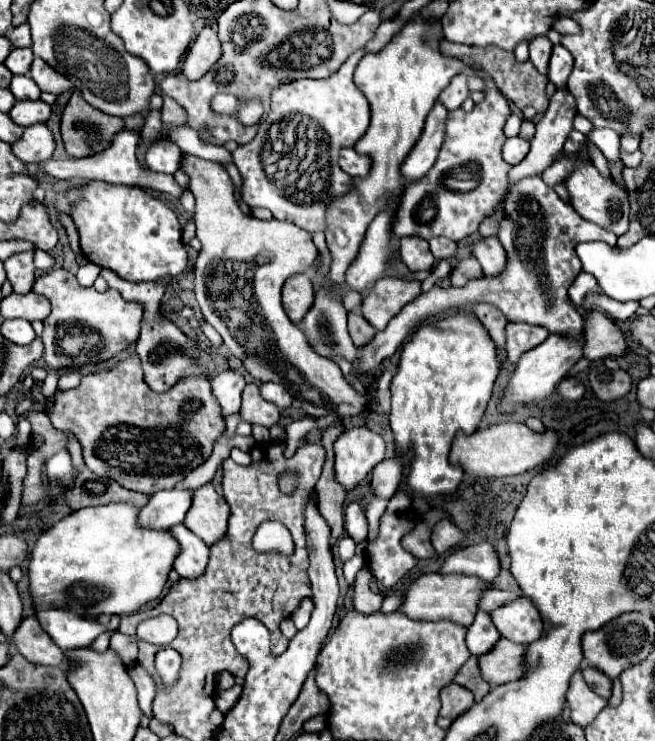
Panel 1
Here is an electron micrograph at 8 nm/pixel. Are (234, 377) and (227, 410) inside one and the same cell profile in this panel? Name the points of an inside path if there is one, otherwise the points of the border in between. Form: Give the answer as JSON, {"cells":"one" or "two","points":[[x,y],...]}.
{"cells":"one","points":[[227,390]]}

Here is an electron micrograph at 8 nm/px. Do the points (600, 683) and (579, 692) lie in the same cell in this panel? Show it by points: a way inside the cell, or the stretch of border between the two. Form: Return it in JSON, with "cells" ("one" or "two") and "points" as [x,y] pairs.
{"cells":"two","points":[[583,668],[583,677],[585,678],[585,681],[588,683],[588,686],[596,694],[598,694],[598,696],[602,696],[602,698],[608,699]]}

